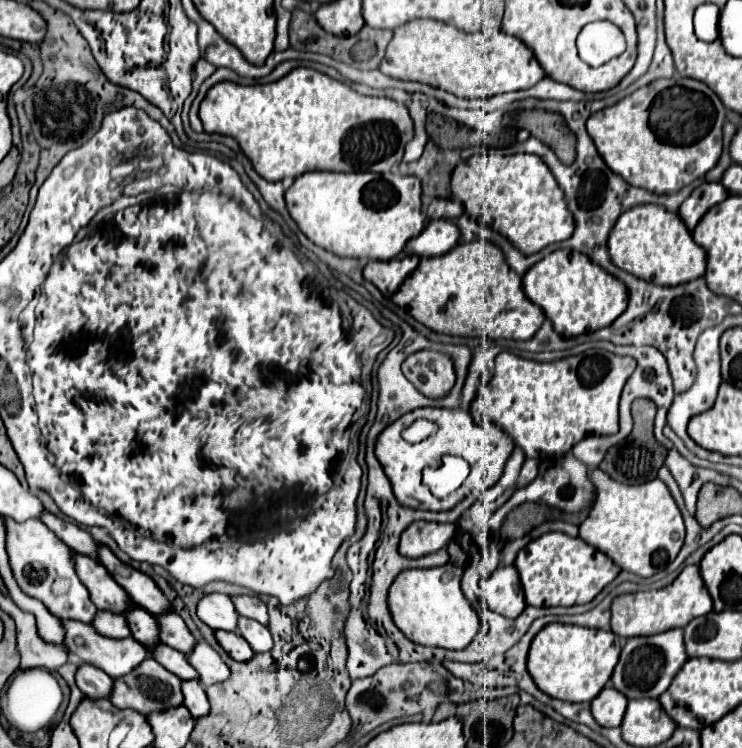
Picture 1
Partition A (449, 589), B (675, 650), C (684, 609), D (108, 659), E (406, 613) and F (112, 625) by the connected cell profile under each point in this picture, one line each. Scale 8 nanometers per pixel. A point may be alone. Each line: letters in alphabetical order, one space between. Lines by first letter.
A E
B
C
D
F

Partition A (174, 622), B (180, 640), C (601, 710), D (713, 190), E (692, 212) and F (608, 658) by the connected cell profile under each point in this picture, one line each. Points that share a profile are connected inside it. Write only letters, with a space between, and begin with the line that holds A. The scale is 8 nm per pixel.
A B
C
D E
F

